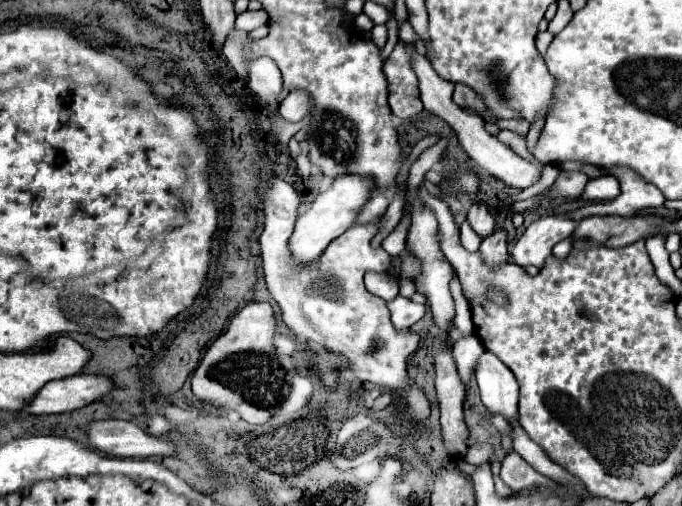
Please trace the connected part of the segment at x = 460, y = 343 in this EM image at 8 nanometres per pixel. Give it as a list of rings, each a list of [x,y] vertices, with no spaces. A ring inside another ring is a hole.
[[[460,334],[458,340],[454,342],[454,360],[456,360],[458,372],[460,372],[460,378],[464,384],[474,374],[474,366],[482,352],[484,352],[484,346],[476,334],[470,334],[470,336]]]

